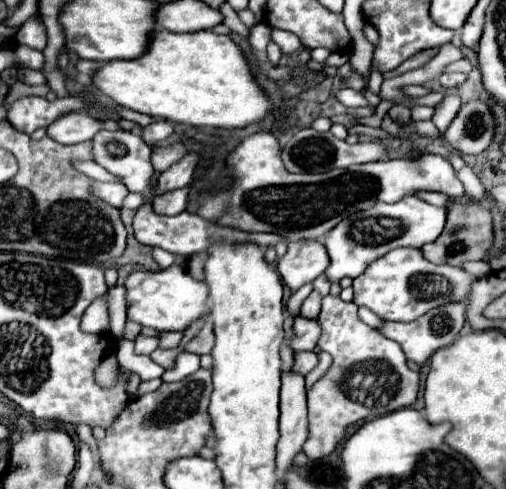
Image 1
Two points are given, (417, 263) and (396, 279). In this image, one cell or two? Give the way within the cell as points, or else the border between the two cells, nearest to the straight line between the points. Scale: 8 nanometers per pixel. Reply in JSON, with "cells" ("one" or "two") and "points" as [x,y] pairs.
{"cells":"one","points":[[406,268]]}

